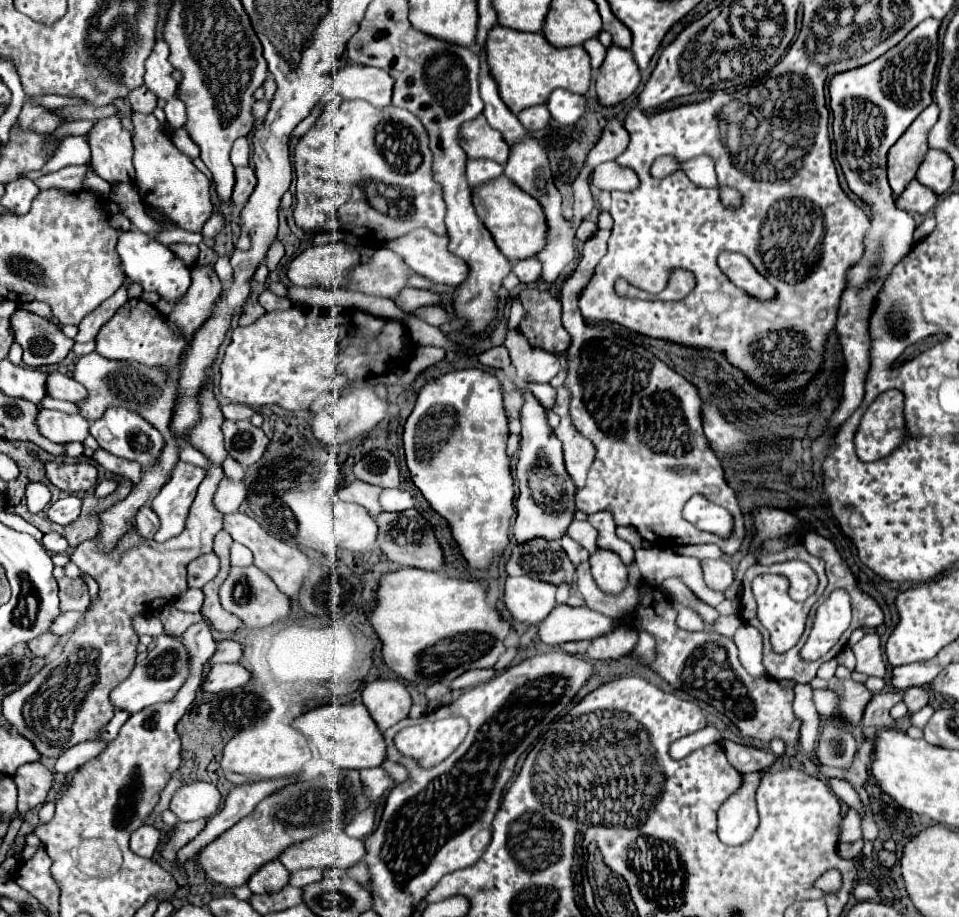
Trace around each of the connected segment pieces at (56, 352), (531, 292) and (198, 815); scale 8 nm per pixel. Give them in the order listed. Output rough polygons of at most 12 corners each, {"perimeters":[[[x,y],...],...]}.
{"perimeters":[[[23,309],[11,327],[27,367],[61,363],[73,347],[57,325]],[[523,289],[519,331],[529,345],[565,353],[571,337],[549,291]],[[195,781],[171,799],[181,821],[211,819],[221,809],[221,791]]]}

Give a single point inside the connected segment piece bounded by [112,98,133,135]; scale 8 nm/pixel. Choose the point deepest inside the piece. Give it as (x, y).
(124, 112)

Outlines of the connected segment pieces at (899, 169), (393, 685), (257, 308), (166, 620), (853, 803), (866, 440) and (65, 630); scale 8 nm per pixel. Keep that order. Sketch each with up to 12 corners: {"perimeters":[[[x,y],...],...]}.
{"perimeters":[[[931,103],[889,151],[895,195],[915,179],[929,151],[939,107]],[[377,679],[363,703],[383,733],[409,715],[401,681]],[[248,301],[238,324],[254,323],[265,310],[258,302]],[[163,607],[153,615],[165,633],[179,637],[201,613]],[[831,779],[831,791],[865,817],[859,793],[845,779]],[[881,393],[855,435],[861,461],[907,439],[903,393]],[[78,611],[62,613],[50,631],[59,636],[72,633],[83,617]]]}

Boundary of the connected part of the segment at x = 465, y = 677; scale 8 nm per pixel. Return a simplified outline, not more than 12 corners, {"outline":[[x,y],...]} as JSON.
{"outline":[[473,669],[451,683],[453,689],[489,681],[493,669]]}

